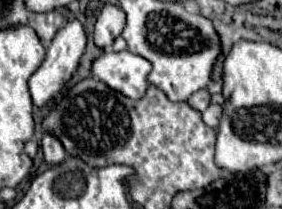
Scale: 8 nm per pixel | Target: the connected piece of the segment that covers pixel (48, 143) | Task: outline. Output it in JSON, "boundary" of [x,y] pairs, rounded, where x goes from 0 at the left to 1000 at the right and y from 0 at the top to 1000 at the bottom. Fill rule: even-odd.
{"boundary":[[[152,636],[152,675],[145,675],[145,713],[152,713],[152,742],[160,742],[160,770],[174,789],[195,789],[195,780],[216,780],[230,761],[230,713],[216,694],[216,675],[202,656],[181,656],[181,636]]]}

